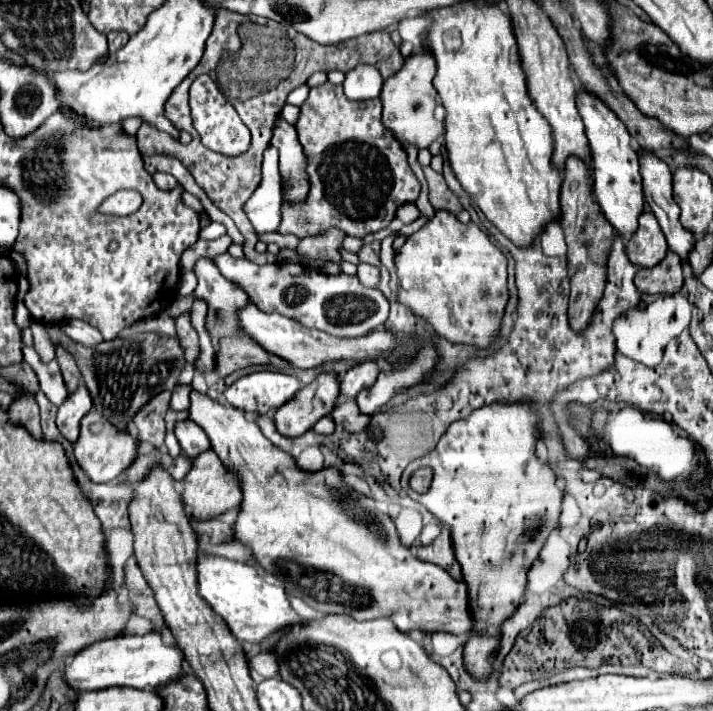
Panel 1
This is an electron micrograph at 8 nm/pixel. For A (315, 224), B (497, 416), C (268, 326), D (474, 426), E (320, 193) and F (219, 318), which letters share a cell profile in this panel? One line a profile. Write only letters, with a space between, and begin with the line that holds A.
A E
B D
C
F

